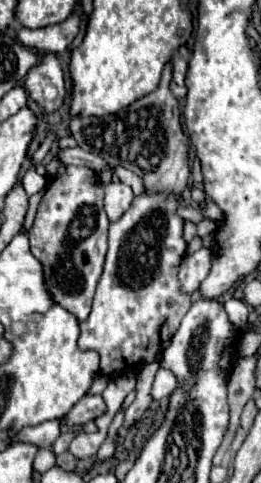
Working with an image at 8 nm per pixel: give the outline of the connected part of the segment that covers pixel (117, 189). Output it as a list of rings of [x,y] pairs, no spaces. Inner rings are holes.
[[[114,179],[112,183],[108,183],[104,187],[106,197],[104,197],[104,207],[108,213],[110,221],[118,221],[118,217],[122,217],[122,213],[126,213],[126,209],[130,209],[134,195],[132,189],[128,185],[124,185],[122,181]]]

